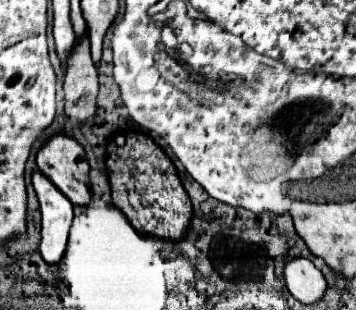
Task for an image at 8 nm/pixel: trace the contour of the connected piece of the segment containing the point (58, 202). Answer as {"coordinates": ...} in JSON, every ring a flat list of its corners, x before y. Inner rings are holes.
{"coordinates":[[33,170,33,186,41,206,41,244,39,252,45,262,57,264,67,248,67,234,73,220,73,204,63,192,43,176,41,170]]}

